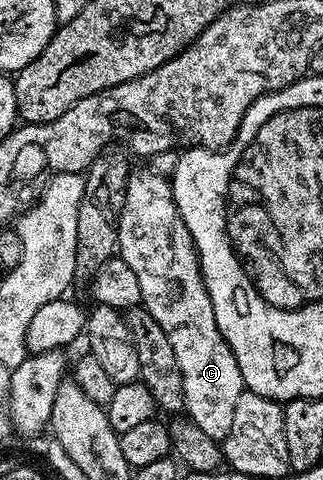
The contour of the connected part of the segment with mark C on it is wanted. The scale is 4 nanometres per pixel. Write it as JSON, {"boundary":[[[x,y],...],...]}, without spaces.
{"boundary":[[[151,168],[131,169],[126,195],[118,216],[118,250],[124,264],[140,280],[142,306],[164,328],[164,336],[176,352],[182,373],[185,415],[196,428],[219,444],[232,428],[236,400],[244,393],[236,356],[218,330],[212,300],[202,279],[198,250],[176,208],[171,179]]]}

